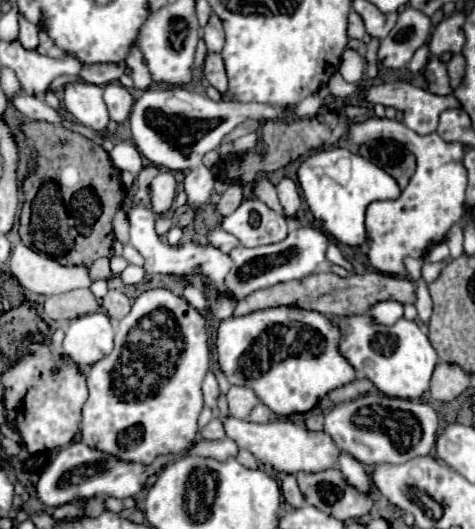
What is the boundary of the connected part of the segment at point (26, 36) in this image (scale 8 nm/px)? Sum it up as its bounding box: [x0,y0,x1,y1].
[18,19,40,51]

